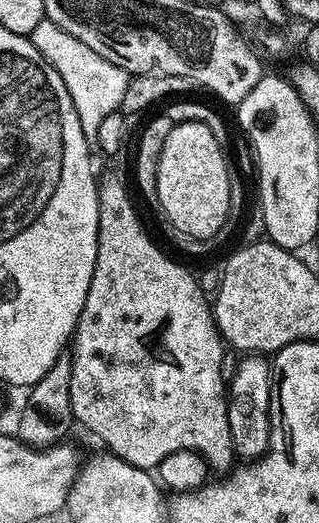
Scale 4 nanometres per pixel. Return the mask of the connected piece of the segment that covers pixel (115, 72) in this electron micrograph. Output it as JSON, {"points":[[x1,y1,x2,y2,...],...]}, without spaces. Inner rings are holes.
{"points":[[51,21,35,24,35,28,27,36,29,43,36,48,39,56,59,72,71,100,75,104,75,112,79,116,79,124,83,128,85,137,96,139,99,124,103,124,103,116,111,116,121,109,123,92,127,92,127,84,131,75,126,70,111,64,111,60,103,60,99,52,87,48,83,40,75,40,71,32,63,32,59,24]]}

